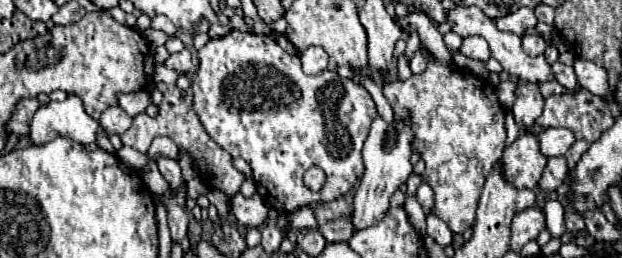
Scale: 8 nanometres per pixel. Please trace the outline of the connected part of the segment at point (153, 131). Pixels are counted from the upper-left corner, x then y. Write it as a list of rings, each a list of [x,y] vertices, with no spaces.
[[[169,86],[167,92],[163,94],[163,102],[161,102],[161,106],[159,106],[157,118],[149,118],[147,114],[137,114],[137,116],[133,118],[133,126],[131,126],[127,132],[123,132],[119,138],[121,138],[121,142],[123,142],[125,146],[131,146],[131,148],[135,148],[135,150],[139,150],[139,152],[143,152],[143,154],[149,150],[149,146],[151,146],[151,142],[153,142],[155,136],[169,136],[169,138],[173,138],[179,148],[185,148],[185,150],[191,152],[191,156],[193,156],[193,160],[195,160],[195,164],[197,164],[197,170],[199,170],[201,180],[203,180],[205,184],[209,182],[209,186],[219,188],[219,190],[225,192],[229,198],[233,198],[233,196],[239,192],[241,182],[245,180],[245,176],[233,168],[233,158],[231,158],[231,154],[225,152],[219,144],[215,144],[215,142],[209,138],[209,134],[205,132],[203,124],[199,122],[195,110],[193,110],[193,106],[191,106],[191,98],[193,98],[191,92],[179,90],[177,86]]]

